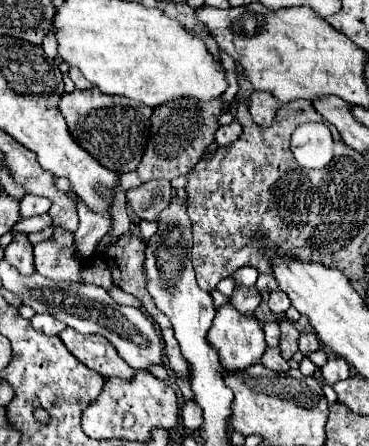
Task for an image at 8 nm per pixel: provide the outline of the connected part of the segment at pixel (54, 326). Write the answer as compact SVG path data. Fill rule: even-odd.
M35 314L33 320L31 320L31 324L33 324L33 328L35 328L37 332L49 334L49 336L57 336L57 334L65 328L63 322L55 320L55 318L49 316L49 314Z

